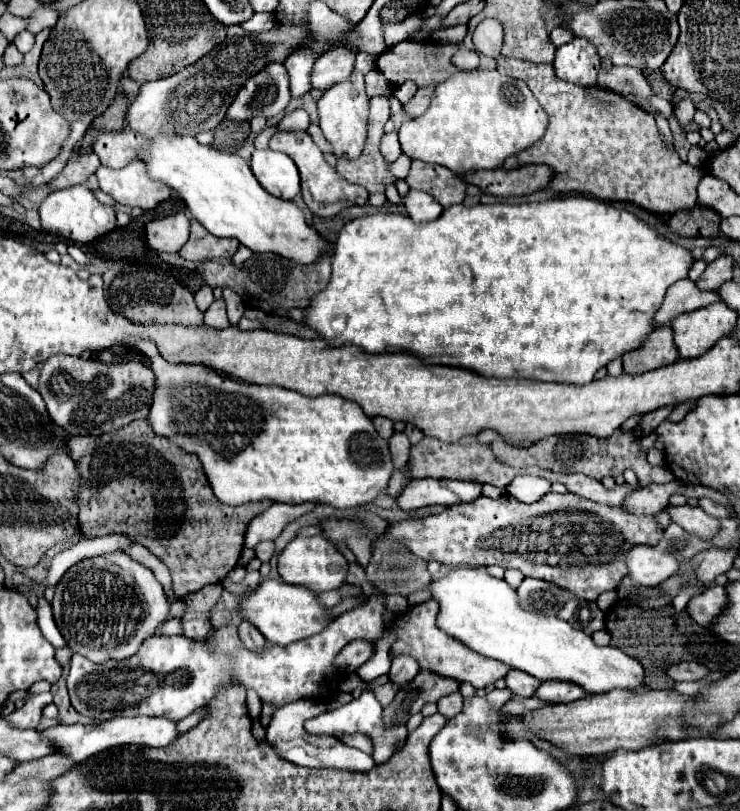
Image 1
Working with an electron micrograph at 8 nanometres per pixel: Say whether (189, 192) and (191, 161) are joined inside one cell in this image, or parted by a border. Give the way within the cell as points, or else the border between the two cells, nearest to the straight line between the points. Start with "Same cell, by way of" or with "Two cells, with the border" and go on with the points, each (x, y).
Same cell, by way of (194, 177)

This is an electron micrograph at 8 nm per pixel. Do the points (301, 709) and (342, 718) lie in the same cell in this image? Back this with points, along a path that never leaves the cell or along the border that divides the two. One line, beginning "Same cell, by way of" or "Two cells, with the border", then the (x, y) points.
Two cells, with the border (328, 711), (320, 714), (320, 716), (316, 716), (316, 718), (306, 720), (303, 727), (310, 734), (337, 736)

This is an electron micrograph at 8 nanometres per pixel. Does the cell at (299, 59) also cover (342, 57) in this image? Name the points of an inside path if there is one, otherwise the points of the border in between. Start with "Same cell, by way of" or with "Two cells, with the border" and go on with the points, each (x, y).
Two cells, with the border (312, 88), (312, 70), (314, 64), (316, 63), (316, 60), (322, 54), (324, 54), (324, 52)

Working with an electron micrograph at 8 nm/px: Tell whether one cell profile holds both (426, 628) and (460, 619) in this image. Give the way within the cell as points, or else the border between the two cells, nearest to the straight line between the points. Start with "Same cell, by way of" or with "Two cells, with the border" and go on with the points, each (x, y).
Two cells, with the border (432, 597), (439, 602), (437, 625), (451, 637), (457, 638), (460, 642), (466, 644), (468, 648), (480, 654)

